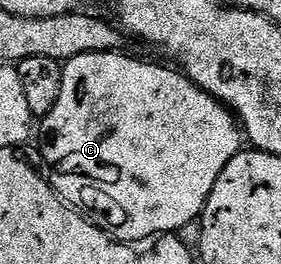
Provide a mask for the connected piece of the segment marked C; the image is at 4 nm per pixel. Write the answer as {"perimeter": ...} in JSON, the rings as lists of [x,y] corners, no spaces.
{"perimeter":[[[115,51],[86,53],[82,57],[67,60],[63,64],[62,93],[54,109],[50,109],[50,113],[39,124],[38,131],[39,134],[40,131],[44,134],[44,163],[49,171],[47,174],[50,176],[52,188],[60,194],[60,198],[87,213],[92,222],[108,232],[113,240],[140,245],[155,239],[157,235],[183,232],[183,227],[188,227],[191,223],[193,226],[199,220],[214,189],[214,181],[218,181],[222,169],[226,169],[228,162],[242,150],[242,128],[233,112],[223,103],[219,103],[213,95],[206,93],[197,83],[192,82],[187,75],[171,66],[168,68],[160,63],[147,63],[144,59],[135,59],[132,55],[124,54]]]}

